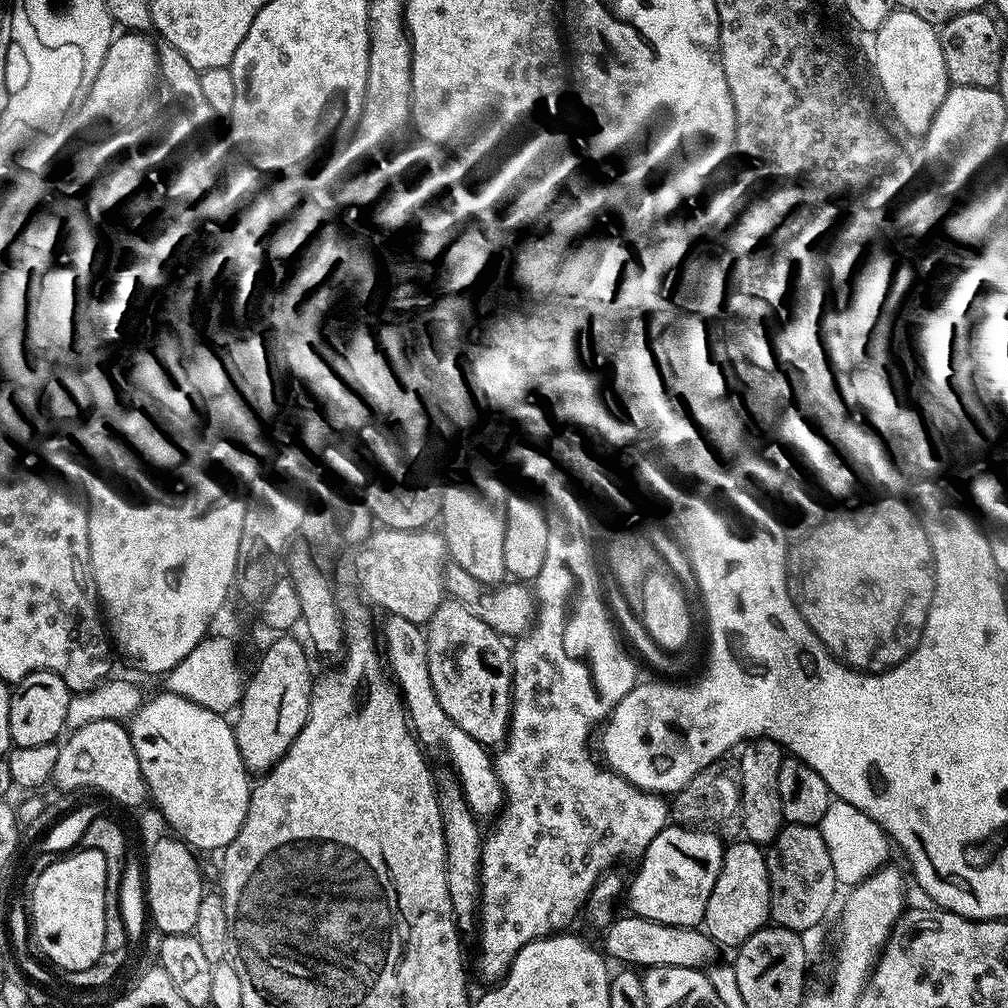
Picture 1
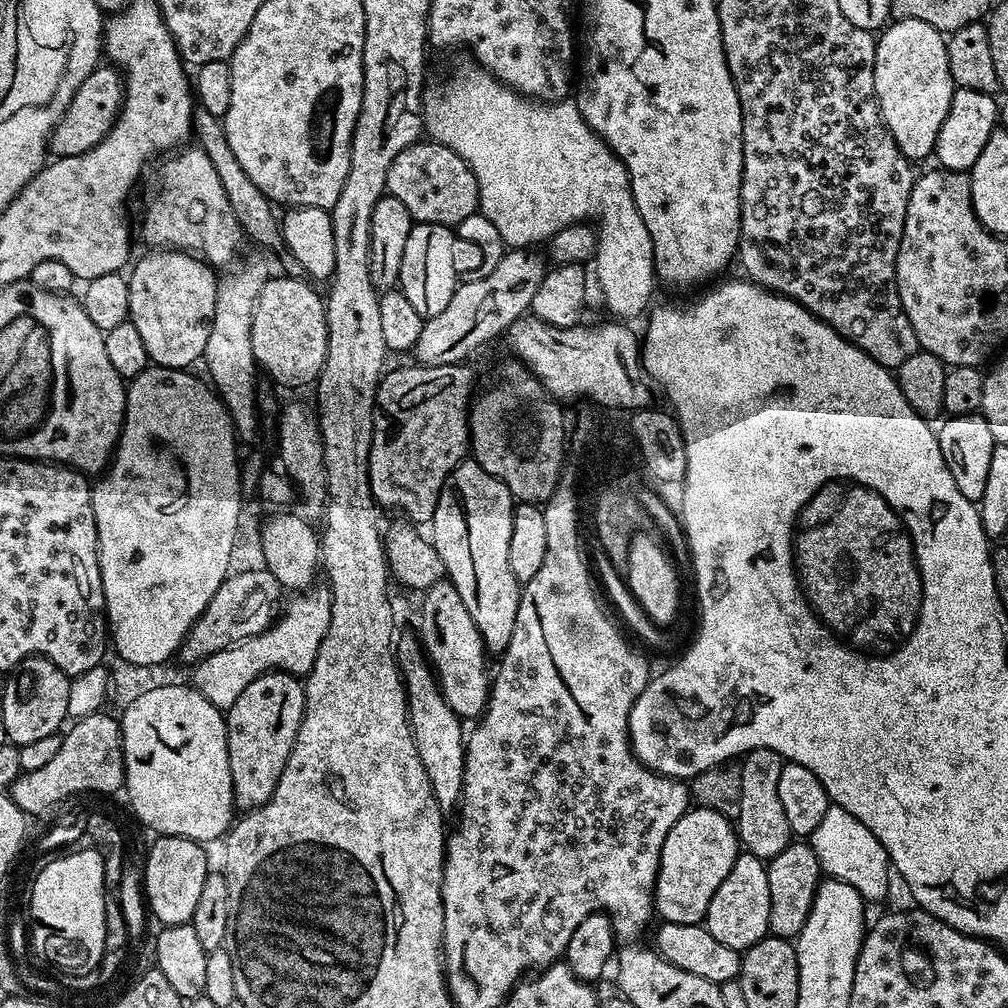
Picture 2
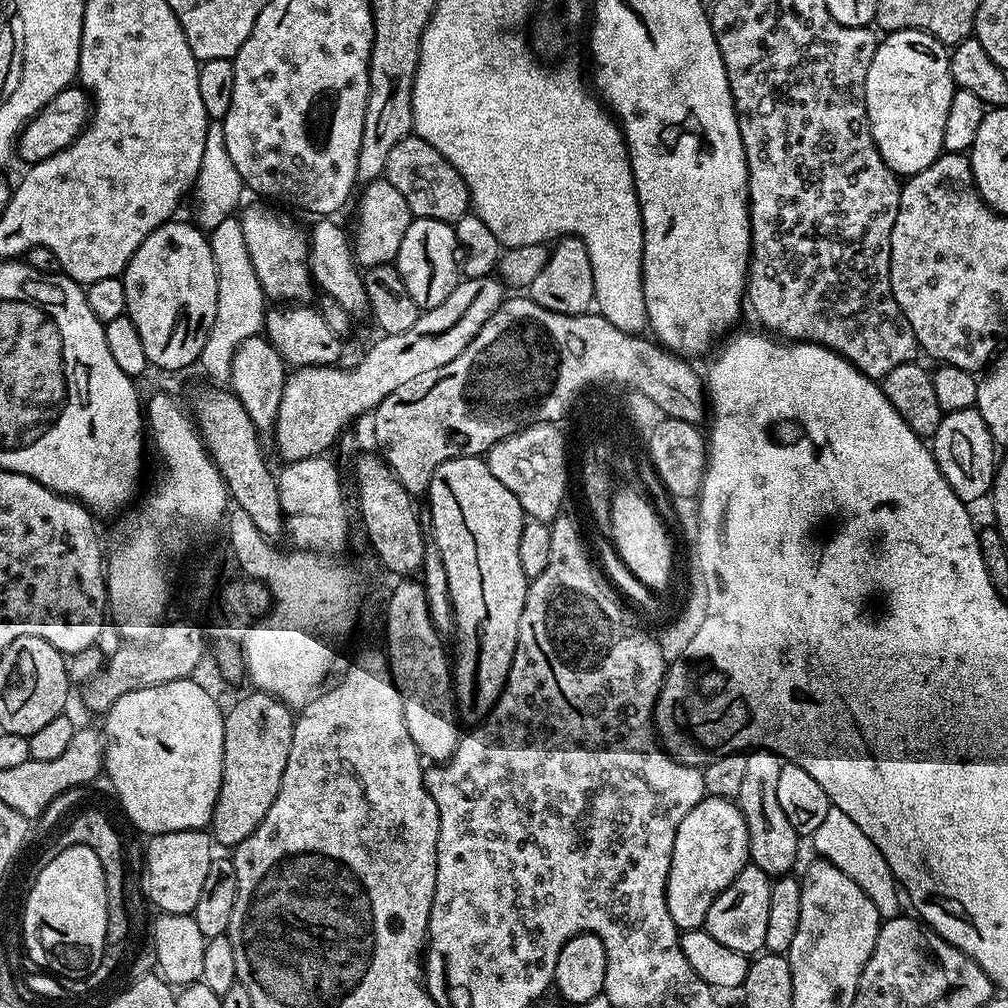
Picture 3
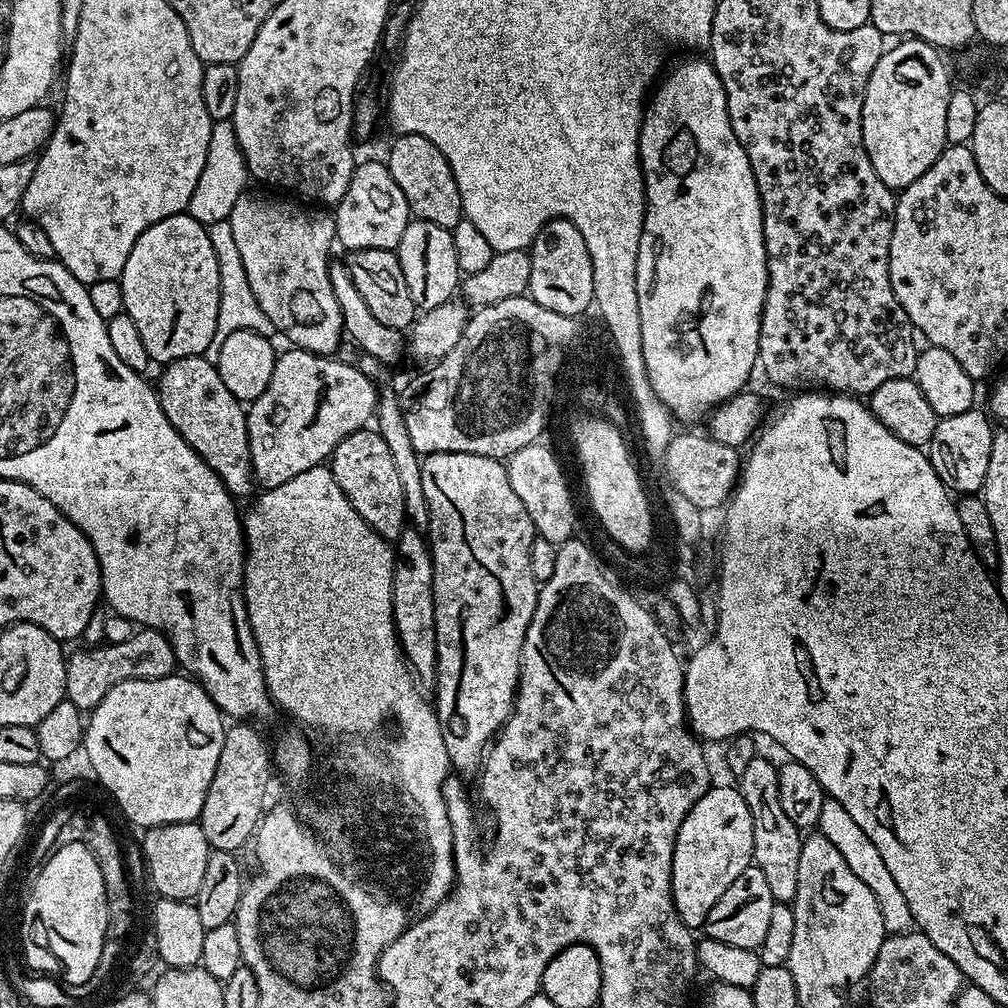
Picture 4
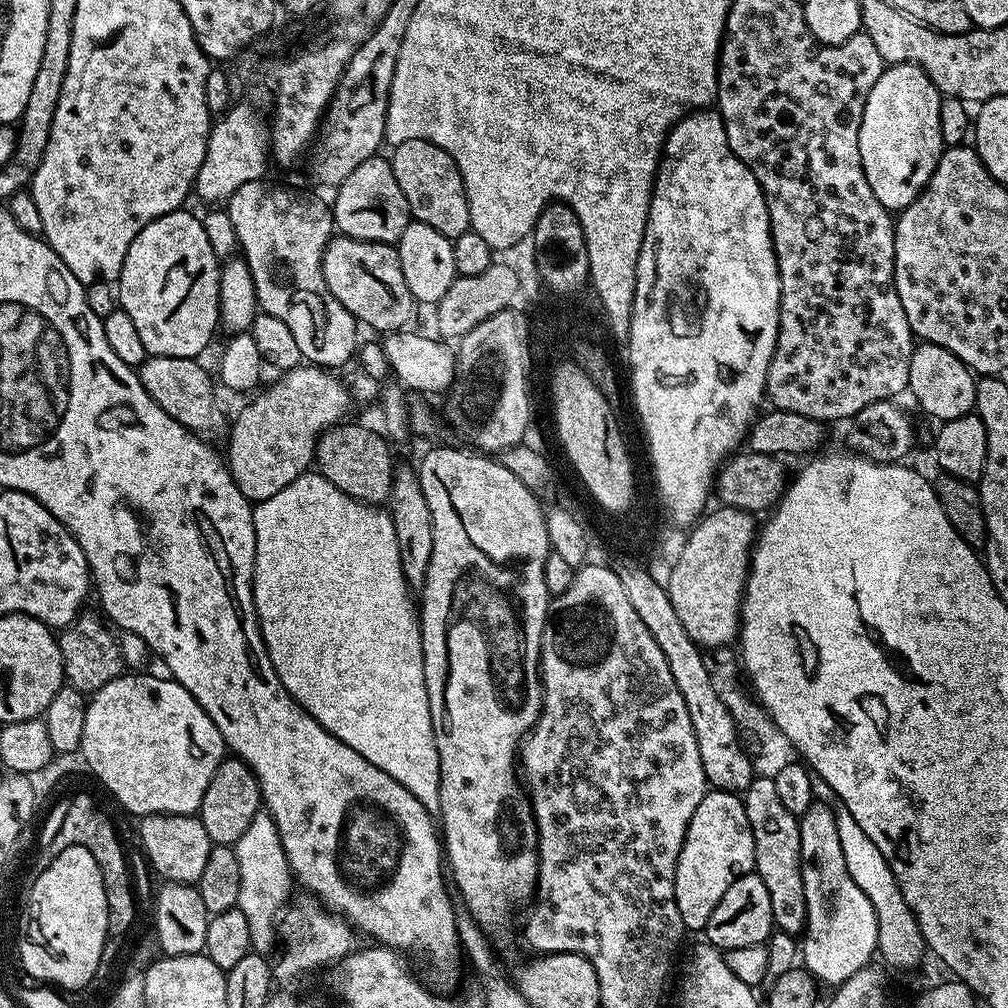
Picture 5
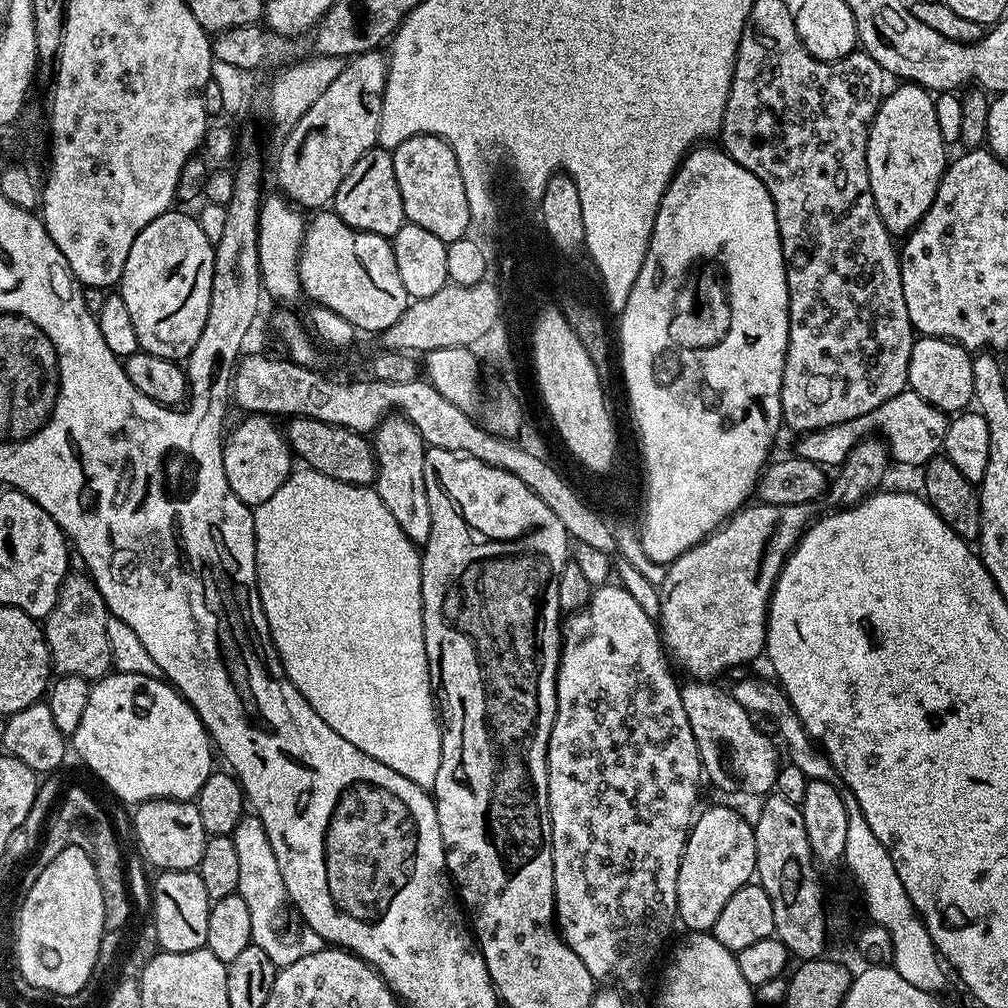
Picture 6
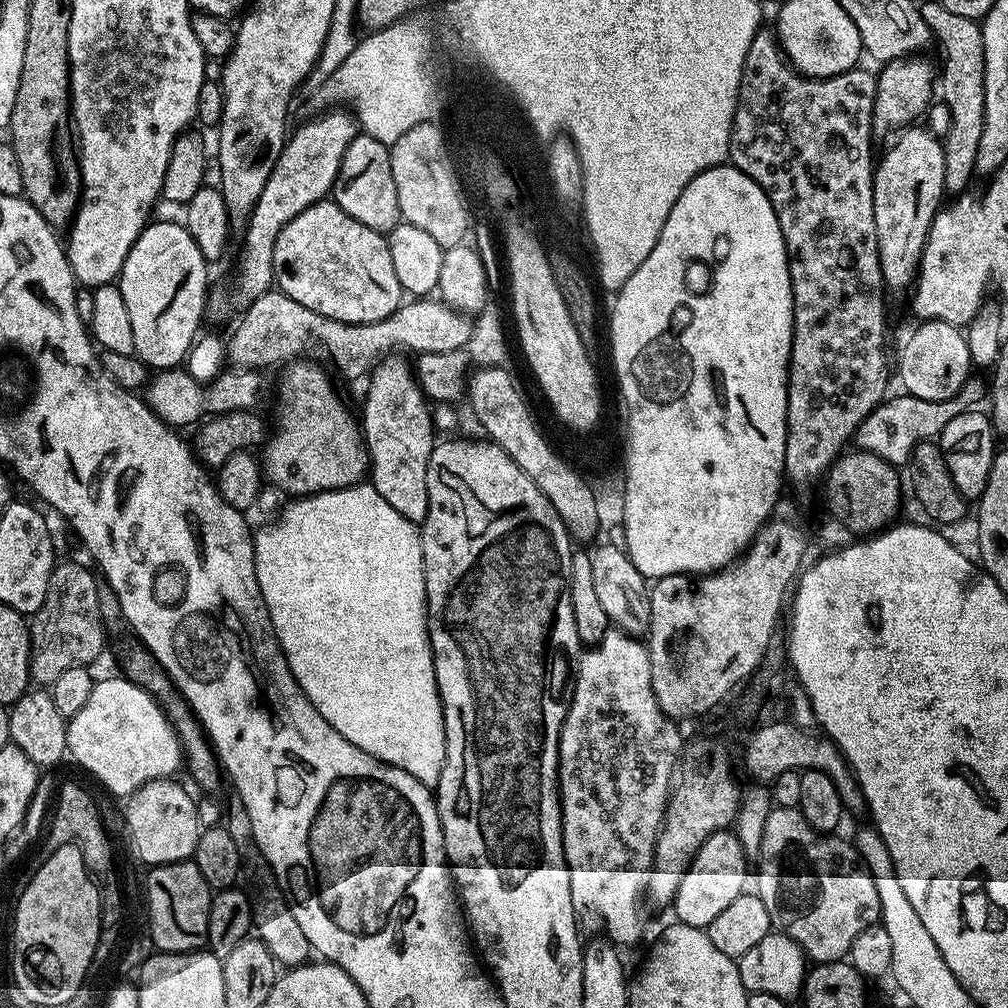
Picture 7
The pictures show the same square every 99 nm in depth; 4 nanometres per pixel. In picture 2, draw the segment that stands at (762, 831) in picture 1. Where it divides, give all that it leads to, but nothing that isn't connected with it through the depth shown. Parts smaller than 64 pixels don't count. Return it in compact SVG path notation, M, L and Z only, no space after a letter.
M756 748L753 752L744 753L738 764L742 778L742 798L740 815L735 817L734 827L743 851L765 862L782 854L782 850L786 850L786 846L794 840L790 822L786 822L786 813L782 811L782 802L778 799L778 778L785 763L774 750Z

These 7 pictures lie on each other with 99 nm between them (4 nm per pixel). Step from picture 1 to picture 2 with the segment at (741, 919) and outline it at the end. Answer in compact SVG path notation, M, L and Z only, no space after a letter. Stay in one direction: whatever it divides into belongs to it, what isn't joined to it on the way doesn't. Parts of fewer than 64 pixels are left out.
M741 854L736 857L726 882L714 890L706 917L706 926L718 942L730 946L735 952L743 953L769 935L770 922L770 882L765 861L756 856Z

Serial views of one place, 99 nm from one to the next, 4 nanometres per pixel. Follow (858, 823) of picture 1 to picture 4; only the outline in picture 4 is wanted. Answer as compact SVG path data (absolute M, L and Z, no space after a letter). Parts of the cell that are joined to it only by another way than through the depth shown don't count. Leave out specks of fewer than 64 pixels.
M831 798L824 799L818 830L823 836L830 838L830 842L834 842L835 848L842 853L846 866L850 866L851 872L870 889L870 894L874 894L874 898L878 901L878 910L882 910L885 933L913 931L914 921L910 914L910 906L906 898L902 898L902 890L898 890L898 882L894 882L886 862L882 862L882 854L878 854L874 842L866 838L862 826L858 826L858 822L854 822L854 818L846 814L846 806L842 806L842 802Z

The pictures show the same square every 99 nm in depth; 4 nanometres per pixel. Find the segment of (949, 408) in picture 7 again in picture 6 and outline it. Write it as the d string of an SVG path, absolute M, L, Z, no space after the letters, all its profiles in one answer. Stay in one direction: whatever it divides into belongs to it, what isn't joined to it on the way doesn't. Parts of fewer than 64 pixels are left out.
M905 390L894 394L882 406L870 410L853 420L838 422L834 426L819 428L813 432L803 433L796 444L795 455L808 459L812 464L818 464L825 469L832 470L841 465L850 449L877 432L878 436L887 445L891 459L900 464L909 464L919 469L934 457L941 455L948 429L949 417L940 408L930 406L917 392Z

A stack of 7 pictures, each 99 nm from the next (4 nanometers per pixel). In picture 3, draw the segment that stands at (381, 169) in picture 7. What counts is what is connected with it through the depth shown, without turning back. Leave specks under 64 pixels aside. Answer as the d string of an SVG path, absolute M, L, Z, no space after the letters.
M387 175L371 176L374 177L369 180L368 184L366 182L356 190L354 203L351 205L353 208L350 243L354 258L362 266L375 260L395 257L398 242L402 242L402 234L406 234L406 226L413 217L412 212L406 206L406 198L398 194L398 186L394 186L394 182L390 182Z

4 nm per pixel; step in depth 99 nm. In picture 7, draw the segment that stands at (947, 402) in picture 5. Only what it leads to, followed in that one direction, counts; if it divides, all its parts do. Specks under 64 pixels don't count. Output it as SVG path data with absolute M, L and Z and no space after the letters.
M925 320L917 325L900 352L900 380L904 383L903 391L909 396L927 400L945 400L958 394L974 368L967 335L957 325L941 320Z

